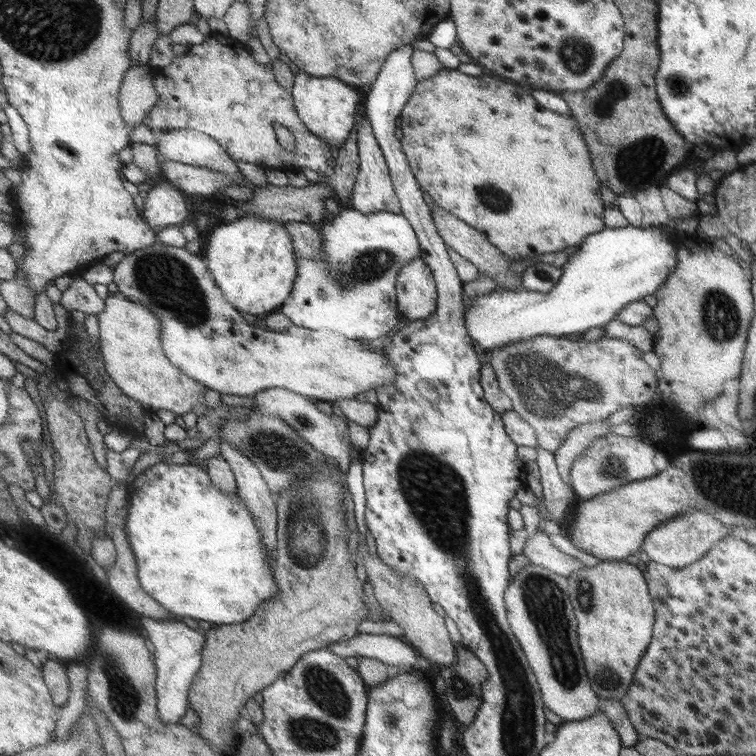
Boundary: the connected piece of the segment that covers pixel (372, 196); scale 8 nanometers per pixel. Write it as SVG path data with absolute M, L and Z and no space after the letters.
M361 117L360 128L357 129L358 150L360 158L360 170L358 179L354 183L353 193L351 196L350 207L368 215L374 212L393 212L400 213L401 206L394 192L394 184L390 176L388 165L386 164L382 149L374 137L373 129L368 117Z

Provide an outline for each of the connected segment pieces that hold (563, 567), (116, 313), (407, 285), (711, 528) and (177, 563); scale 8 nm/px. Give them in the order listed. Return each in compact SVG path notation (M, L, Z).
M536 531L536 534L526 541L523 554L532 564L566 578L570 573L584 569L584 564L578 559L554 547L548 536L545 531Z
M122 292L112 293L105 299L104 311L98 316L100 326L100 354L105 372L120 384L120 391L141 408L170 410L177 415L190 412L192 394L202 394L206 386L192 380L176 368L163 351L160 320L150 308L127 299Z
M420 257L412 259L400 269L395 289L399 311L405 320L426 320L438 306L438 286L434 273Z
M690 509L650 531L644 539L641 551L646 552L652 562L680 569L702 559L716 542L724 539L728 534L730 534L730 528L726 527L720 519L716 519L716 516L706 511Z
M163 462L154 464L148 468L143 474L136 476L129 484L131 494L131 509L128 509L128 517L126 517L126 536L130 542L130 548L136 556L136 566L138 566L138 580L142 584L142 588L150 594L156 596L156 600L160 600L160 604L164 604L164 608L168 608L168 612L172 612L174 616L184 616L184 618L192 618L192 620L204 620L217 625L231 625L246 621L254 615L259 607L280 594L280 586L276 586L276 578L274 577L275 562L272 562L273 554L270 554L262 541L262 532L256 524L256 516L252 516L248 504L244 504L244 500L236 494L225 496L220 492L210 478L206 469L196 467L190 464L172 464L166 465Z

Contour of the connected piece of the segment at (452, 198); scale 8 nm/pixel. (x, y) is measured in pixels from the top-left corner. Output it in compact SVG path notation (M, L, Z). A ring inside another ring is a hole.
M443 68L433 77L422 79L416 84L416 88L400 112L398 126L404 135L400 140L402 149L406 153L408 164L420 188L424 188L440 208L454 213L460 217L460 220L483 233L510 261L533 260L533 257L538 255L575 248L583 243L588 235L604 229L604 218L602 218L604 202L600 196L600 184L598 184L598 178L592 170L591 154L588 154L588 146L582 138L583 132L580 130L578 122L571 116L562 116L560 113L544 108L532 94L522 89L522 86L485 74L477 77L468 76L468 74L462 74L458 69Z

